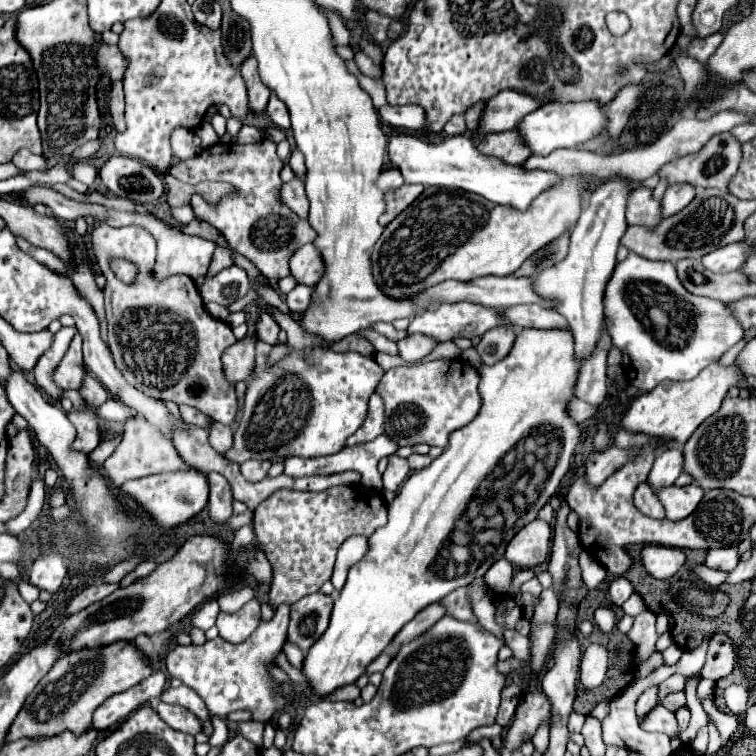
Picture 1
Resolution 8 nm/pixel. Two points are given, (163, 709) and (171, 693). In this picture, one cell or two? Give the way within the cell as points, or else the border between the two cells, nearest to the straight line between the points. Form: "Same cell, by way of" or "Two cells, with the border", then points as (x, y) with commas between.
Two cells, with the border (160, 700), (165, 703), (179, 704), (180, 706), (183, 706), (184, 708), (190, 710), (190, 712), (193, 712), (202, 721), (203, 732)

